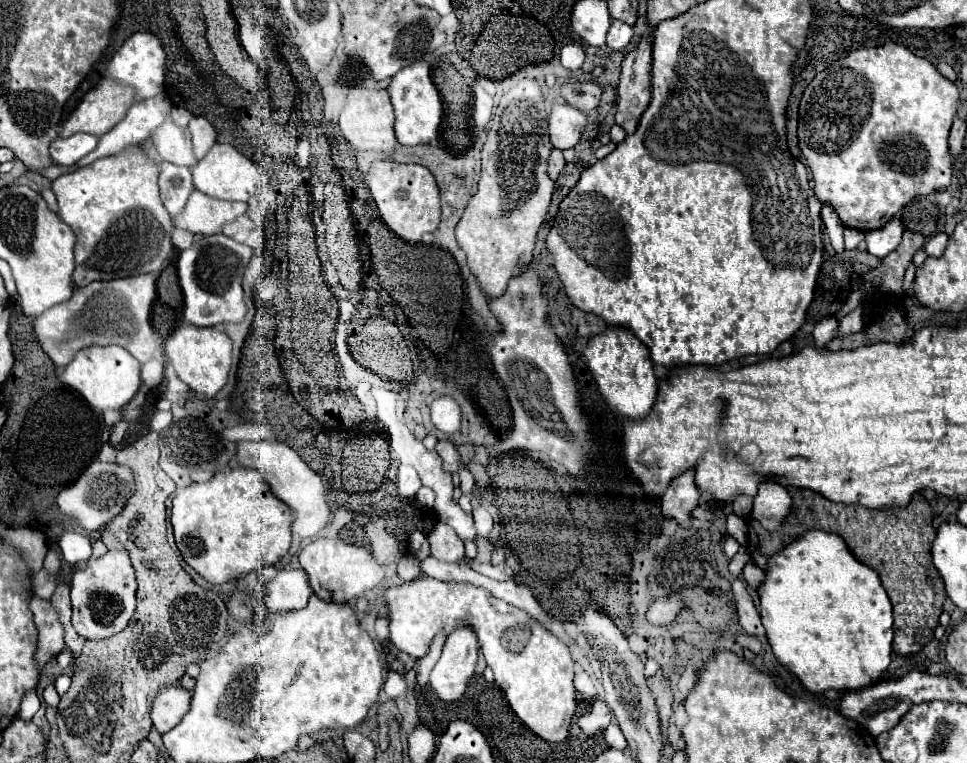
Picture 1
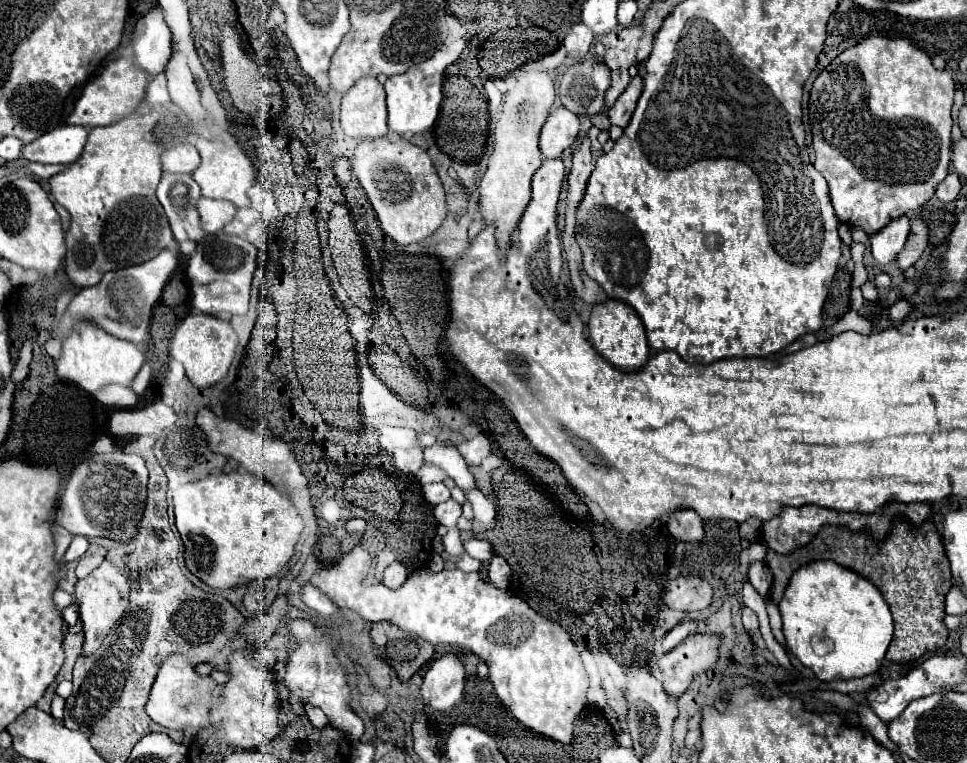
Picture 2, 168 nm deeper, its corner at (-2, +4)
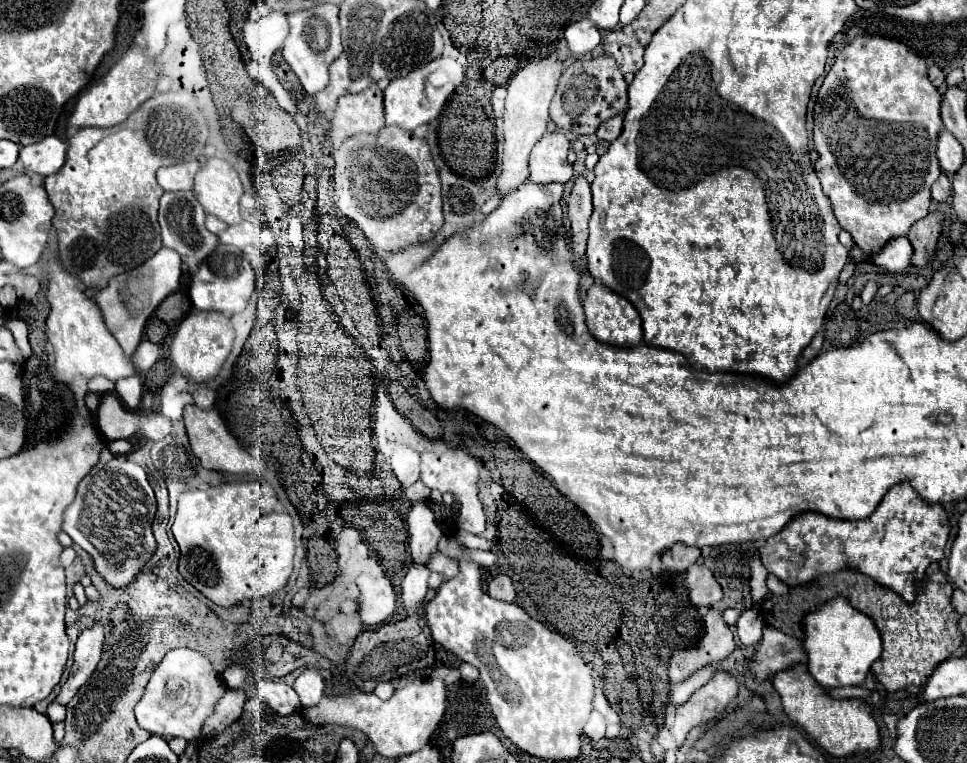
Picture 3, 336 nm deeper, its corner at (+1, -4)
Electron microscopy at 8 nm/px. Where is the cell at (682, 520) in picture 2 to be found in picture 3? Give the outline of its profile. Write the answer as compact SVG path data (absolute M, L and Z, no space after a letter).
M672 545L668 553L662 555L662 573L686 571L700 557L700 549L688 545Z

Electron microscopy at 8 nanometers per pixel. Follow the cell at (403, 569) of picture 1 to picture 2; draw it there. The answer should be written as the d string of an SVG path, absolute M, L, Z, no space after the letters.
M399 561L391 563L391 565L383 571L383 585L389 587L389 589L401 587L401 585L405 583L405 579L407 579L407 571L405 571L405 567L403 567Z

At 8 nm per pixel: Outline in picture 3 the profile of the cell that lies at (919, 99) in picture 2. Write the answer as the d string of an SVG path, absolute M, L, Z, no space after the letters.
M878 35L876 37L858 37L858 39L854 39L848 47L842 49L842 53L836 57L832 69L824 77L824 83L822 83L820 91L818 91L816 105L814 105L814 151L818 153L814 169L816 169L816 175L818 175L820 183L822 183L822 191L832 201L832 209L834 209L834 215L836 215L840 227L846 229L854 237L856 245L866 255L878 253L888 239L898 237L898 235L906 235L910 225L916 223L918 219L922 219L928 213L928 207L930 207L930 187L932 187L932 183L942 173L940 165L938 165L938 159L936 159L938 135L942 131L940 101L942 101L942 95L938 93L938 89L928 79L928 65L926 65L926 61L920 55L916 55L912 49L908 49L904 43L892 41L892 39L884 39L884 37L878 37Z

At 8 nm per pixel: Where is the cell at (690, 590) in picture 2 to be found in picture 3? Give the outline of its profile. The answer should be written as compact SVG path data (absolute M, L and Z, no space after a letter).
M692 565L686 571L686 589L694 607L712 607L722 599L722 587L704 565Z

